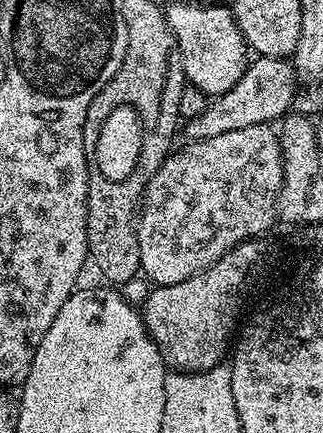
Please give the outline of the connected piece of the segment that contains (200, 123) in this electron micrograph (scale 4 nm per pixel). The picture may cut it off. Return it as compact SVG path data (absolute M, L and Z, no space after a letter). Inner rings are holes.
M255 56L247 64L244 75L226 93L219 93L205 111L185 122L187 138L199 141L224 131L240 131L244 127L277 122L291 112L296 94L293 64L280 57Z

